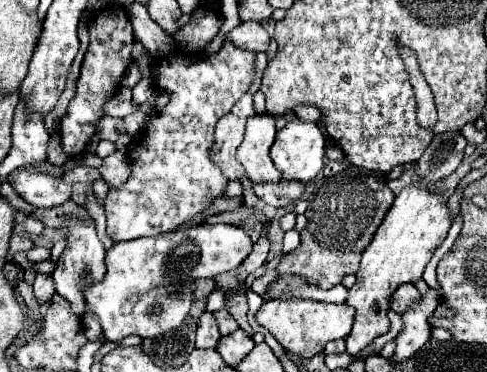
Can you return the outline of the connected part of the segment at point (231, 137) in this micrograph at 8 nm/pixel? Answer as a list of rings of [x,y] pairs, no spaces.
[[[245,93],[233,105],[233,109],[217,121],[215,145],[211,149],[211,155],[213,155],[213,161],[223,169],[227,179],[241,179],[243,173],[245,173],[245,169],[237,161],[235,153],[237,153],[239,143],[243,141],[245,121],[247,121],[247,117],[253,117],[253,115],[255,115],[253,95]]]

